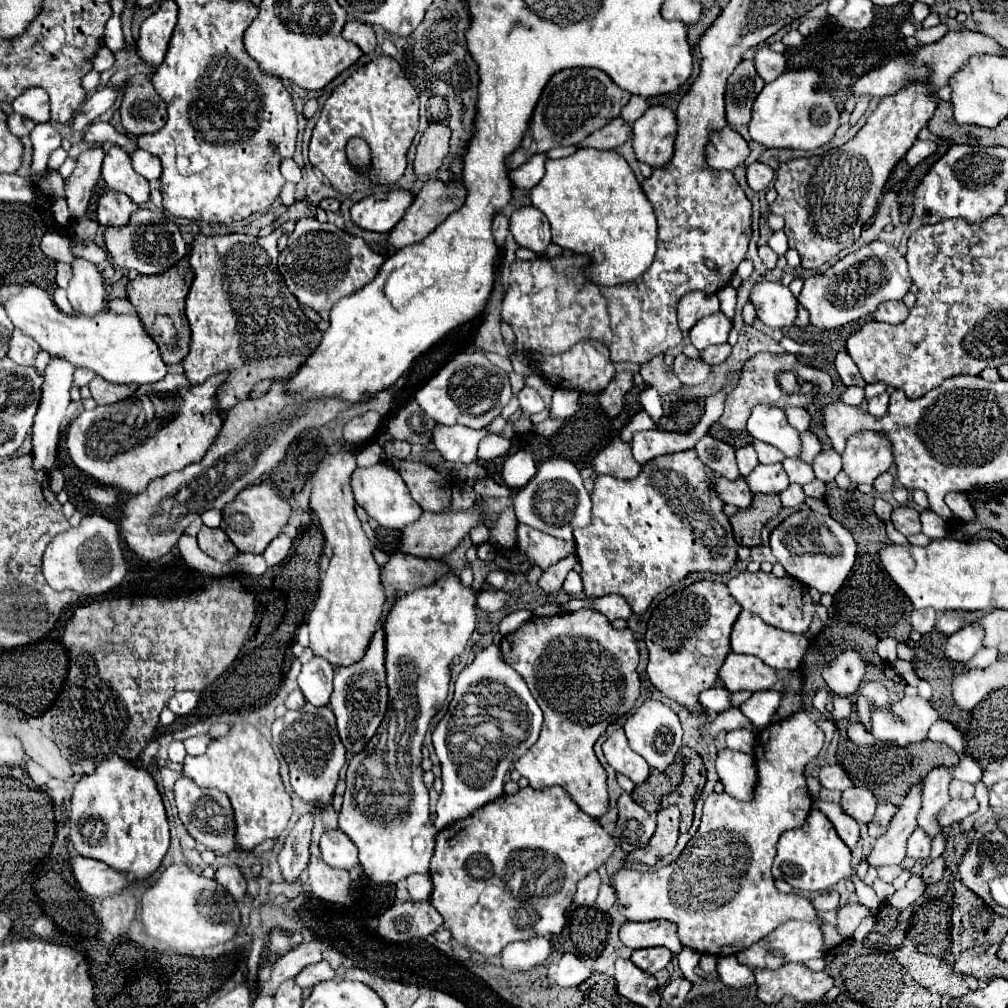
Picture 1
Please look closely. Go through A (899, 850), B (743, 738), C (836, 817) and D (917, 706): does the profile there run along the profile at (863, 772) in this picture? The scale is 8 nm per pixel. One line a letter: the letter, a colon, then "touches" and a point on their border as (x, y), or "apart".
A: touches (907, 792)
B: apart
C: apart
D: touches (881, 744)

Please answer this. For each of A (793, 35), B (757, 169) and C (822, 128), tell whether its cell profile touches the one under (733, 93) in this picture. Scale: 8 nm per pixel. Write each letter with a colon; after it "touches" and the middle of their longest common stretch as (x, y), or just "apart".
A: apart
B: apart
C: touches (753, 103)

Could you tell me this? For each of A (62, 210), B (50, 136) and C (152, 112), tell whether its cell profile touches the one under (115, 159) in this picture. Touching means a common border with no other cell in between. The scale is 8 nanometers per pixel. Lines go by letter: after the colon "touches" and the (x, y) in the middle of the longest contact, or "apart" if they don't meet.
A: apart
B: apart
C: apart

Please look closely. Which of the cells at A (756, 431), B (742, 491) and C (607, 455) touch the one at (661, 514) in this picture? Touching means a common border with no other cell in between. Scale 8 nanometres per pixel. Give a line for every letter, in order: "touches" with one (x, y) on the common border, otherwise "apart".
A: apart
B: touches (717, 491)
C: touches (621, 478)

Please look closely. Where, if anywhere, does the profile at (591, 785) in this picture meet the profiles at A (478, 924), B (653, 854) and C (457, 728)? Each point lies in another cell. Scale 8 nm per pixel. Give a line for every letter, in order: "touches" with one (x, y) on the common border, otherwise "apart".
A: touches (569, 796)
B: apart
C: touches (531, 694)

